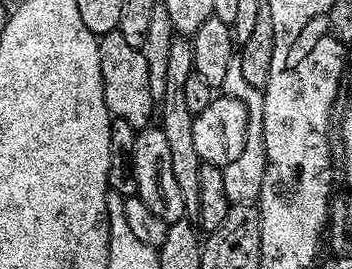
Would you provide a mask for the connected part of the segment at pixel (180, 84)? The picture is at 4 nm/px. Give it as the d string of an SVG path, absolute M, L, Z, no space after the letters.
M173 37L170 44L170 60L167 61L166 92L162 105L158 110L158 125L162 132L166 132L166 141L170 147L170 161L178 189L182 192L182 204L184 205L184 217L195 220L198 216L198 172L200 171L200 157L194 148L194 115L190 108L186 108L186 80L193 73L192 61L194 52L192 43L187 37Z

